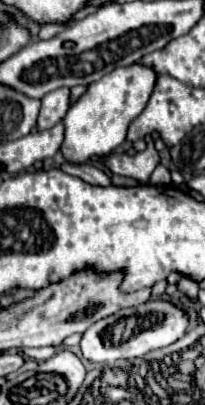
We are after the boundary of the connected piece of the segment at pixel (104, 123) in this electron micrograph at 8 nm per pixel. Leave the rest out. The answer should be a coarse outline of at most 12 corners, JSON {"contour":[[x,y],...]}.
{"contour":[[119,67],[63,117],[67,163],[115,151],[155,71]]}

